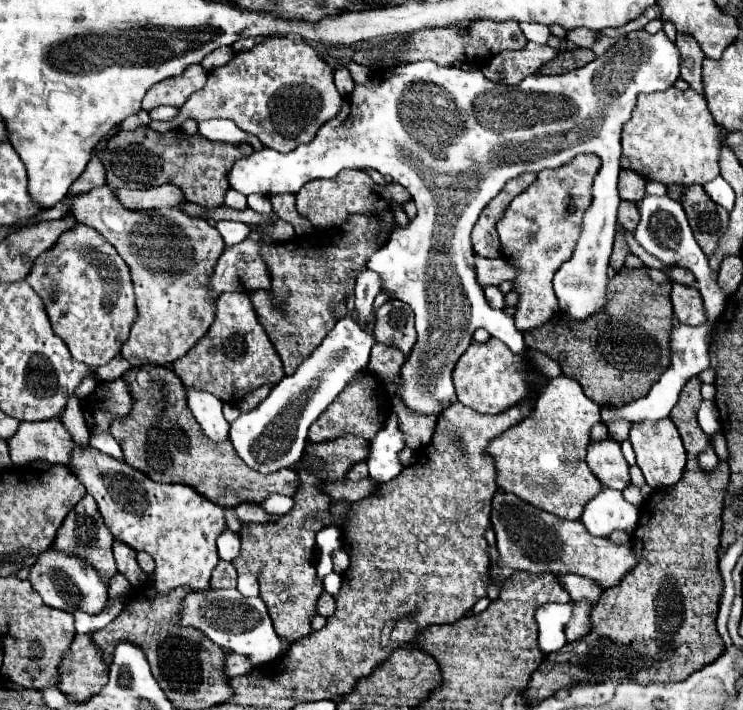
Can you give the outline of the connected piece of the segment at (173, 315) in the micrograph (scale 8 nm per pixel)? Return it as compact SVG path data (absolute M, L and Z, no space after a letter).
M107 184L93 188L89 192L83 192L83 194L75 194L67 200L67 204L69 206L65 206L63 212L71 210L77 218L77 222L81 222L85 226L93 226L107 242L111 242L115 246L119 256L131 268L139 318L135 320L131 334L121 348L121 356L131 366L143 366L143 364L165 366L167 362L173 362L173 360L185 356L213 322L215 300L211 300L211 296L207 292L207 276L211 276L219 256L225 250L219 230L215 226L207 224L207 220L203 220L203 218L187 216L179 208L159 208L159 210L147 210L147 212L127 210L119 204L119 200L115 198L113 190Z

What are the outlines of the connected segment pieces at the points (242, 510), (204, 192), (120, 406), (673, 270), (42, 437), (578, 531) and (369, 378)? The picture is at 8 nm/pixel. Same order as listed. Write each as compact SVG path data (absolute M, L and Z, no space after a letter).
M239 504L235 506L235 514L241 522L271 522L279 518L275 514L267 514L259 504Z
M141 126L131 132L117 132L107 148L99 152L107 168L107 184L115 188L151 188L161 184L175 184L181 188L185 200L201 206L219 206L229 190L229 170L239 158L253 152L247 144L211 142L199 134L187 136L181 130L169 130L165 134Z
M121 378L115 382L99 382L95 392L81 400L81 410L91 432L109 432L111 420L125 416L129 408L131 396Z
M671 266L667 276L673 280L673 282L679 282L679 284L685 284L685 286L693 286L695 284L695 276L693 272L689 270L683 270L683 268L677 268L677 266Z
M43 420L43 422L21 422L19 430L7 440L11 462L15 466L25 466L33 460L47 460L49 464L67 464L69 452L73 448L71 434L63 428L61 420Z
M497 490L497 494L493 496L491 526L495 530L497 550L501 554L501 560L489 568L489 574L499 578L497 584L493 580L489 584L487 598L491 601L499 596L501 584L515 570L527 570L533 574L549 572L555 576L577 574L593 580L603 590L607 590L611 586L617 586L619 580L623 580L623 576L629 574L637 564L637 554L631 542L615 544L609 538L593 536L581 520L563 520L503 490Z
M359 372L359 376L355 376L355 384L347 384L347 388L337 396L337 400L331 402L327 412L323 412L323 416L319 416L315 424L311 424L309 442L311 444L329 442L345 434L353 434L353 436L371 440L377 428L385 424L389 412L393 410L391 410L391 400L389 400L389 394L385 392L383 380L373 372Z

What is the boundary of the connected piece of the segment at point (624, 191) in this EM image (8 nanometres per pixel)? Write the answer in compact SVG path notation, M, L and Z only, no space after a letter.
M621 170L619 174L619 196L621 200L629 200L629 202L637 202L639 198L645 196L645 184L647 180L633 172L633 170Z

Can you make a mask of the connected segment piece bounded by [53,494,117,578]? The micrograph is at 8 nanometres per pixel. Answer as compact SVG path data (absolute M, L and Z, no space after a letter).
M85 494L77 502L77 506L67 514L67 518L63 520L63 526L57 532L57 538L55 538L53 546L57 550L63 550L67 554L73 554L73 556L79 556L79 558L87 560L89 564L93 564L103 574L103 578L111 578L113 574L117 574L113 550L111 550L111 546L113 546L113 534L105 526L103 518L101 518L101 514L97 510L97 502L93 500L91 494Z

